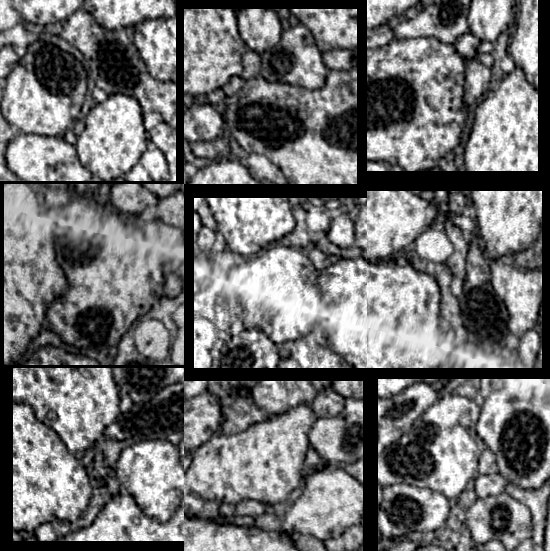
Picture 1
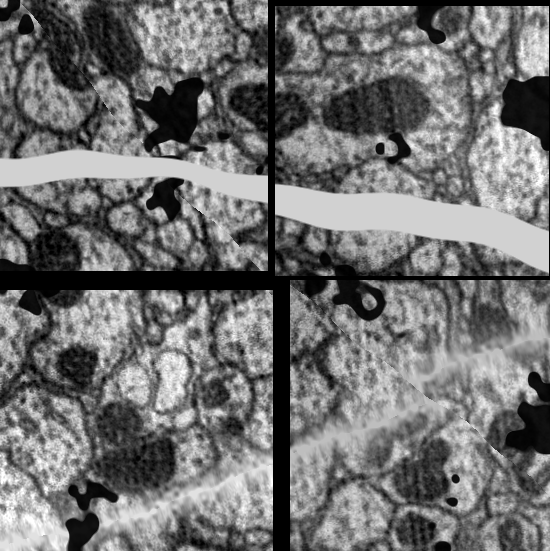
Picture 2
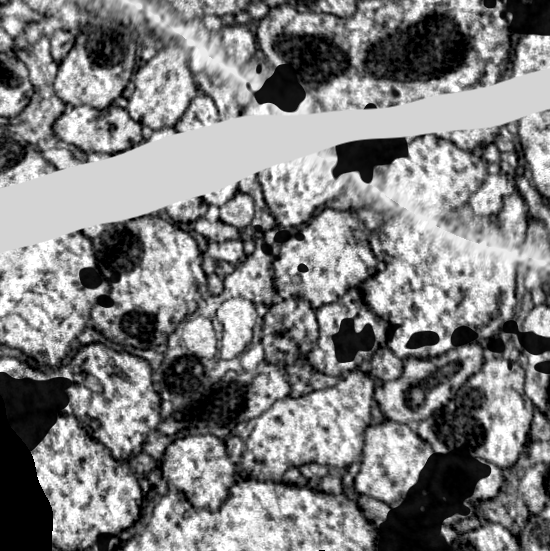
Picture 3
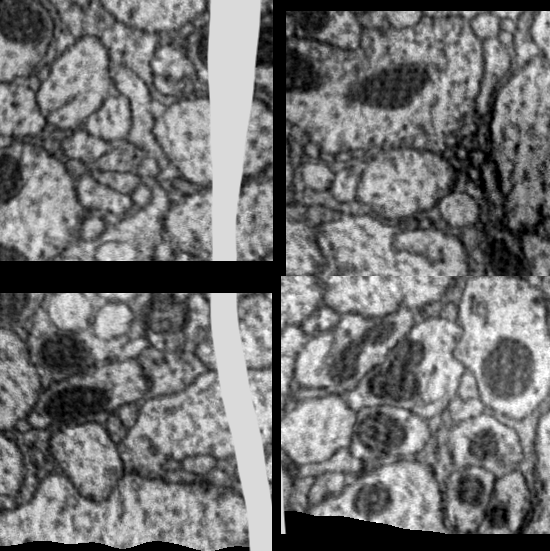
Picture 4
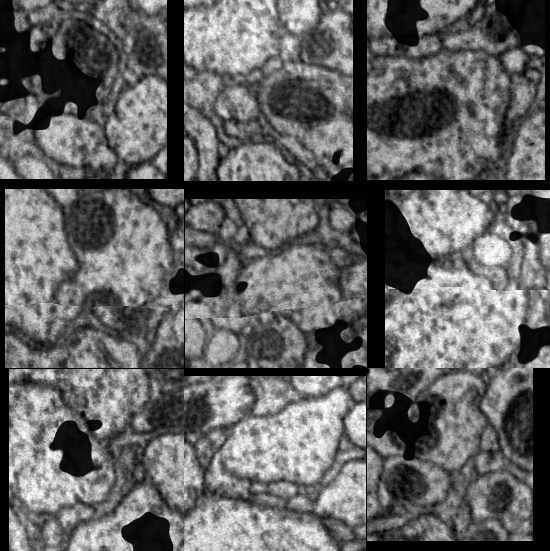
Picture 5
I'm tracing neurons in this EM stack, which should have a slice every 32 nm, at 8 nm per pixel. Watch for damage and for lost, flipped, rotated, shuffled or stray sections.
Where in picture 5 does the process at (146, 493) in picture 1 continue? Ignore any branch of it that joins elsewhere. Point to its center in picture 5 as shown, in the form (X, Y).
(177, 462)

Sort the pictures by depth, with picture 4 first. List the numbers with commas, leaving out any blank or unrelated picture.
4, 5, 1, 2, 3

